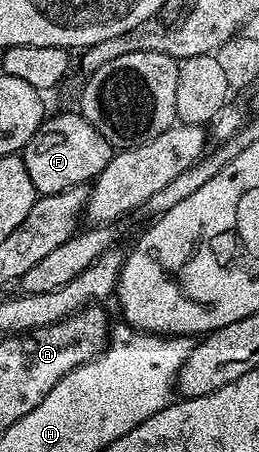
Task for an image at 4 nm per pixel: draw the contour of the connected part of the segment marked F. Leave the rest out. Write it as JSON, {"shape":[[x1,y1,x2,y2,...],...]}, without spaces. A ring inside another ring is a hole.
{"shape":[[81,112,74,114,54,114,40,124,40,128,28,140,28,144,20,152,24,168,28,168,28,176,39,195,64,192,73,186,86,186,93,183,104,168,115,156,114,147,88,124]]}

